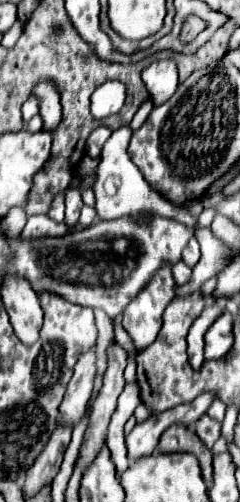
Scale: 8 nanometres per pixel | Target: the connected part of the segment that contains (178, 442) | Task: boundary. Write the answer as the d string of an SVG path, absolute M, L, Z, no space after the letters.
M173 424L165 430L165 434L161 436L161 442L157 446L157 450L161 454L175 454L175 452L189 452L199 460L201 472L203 472L203 480L211 486L213 484L213 454L211 450L199 440L199 436L195 432L191 432L189 428L185 428L183 424Z

